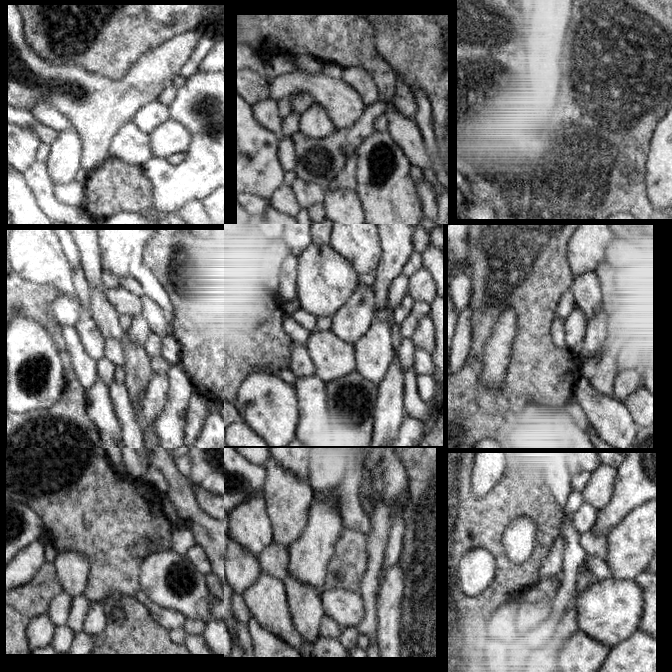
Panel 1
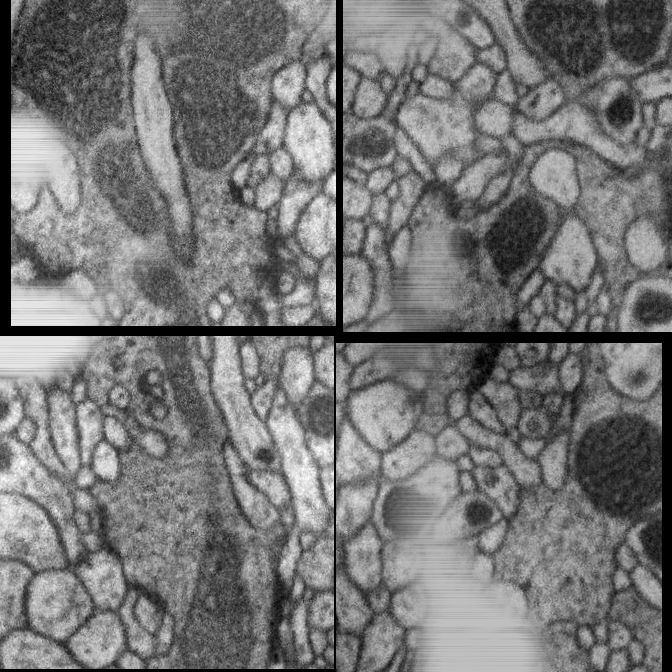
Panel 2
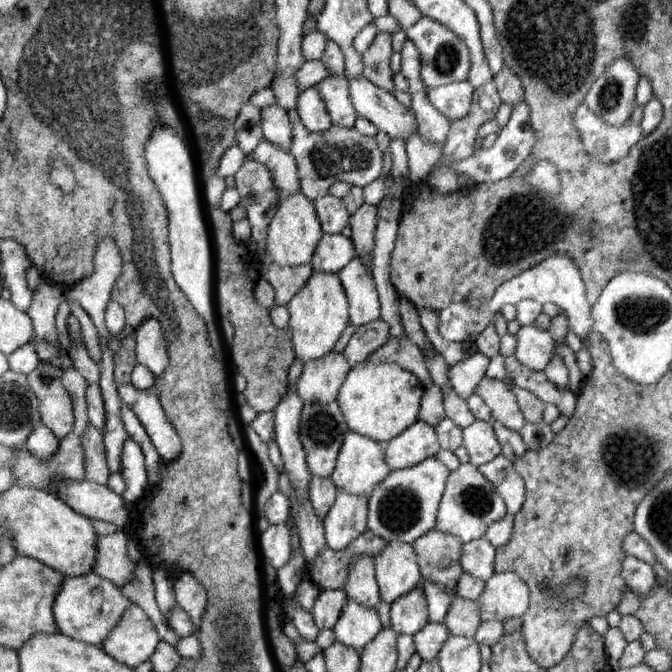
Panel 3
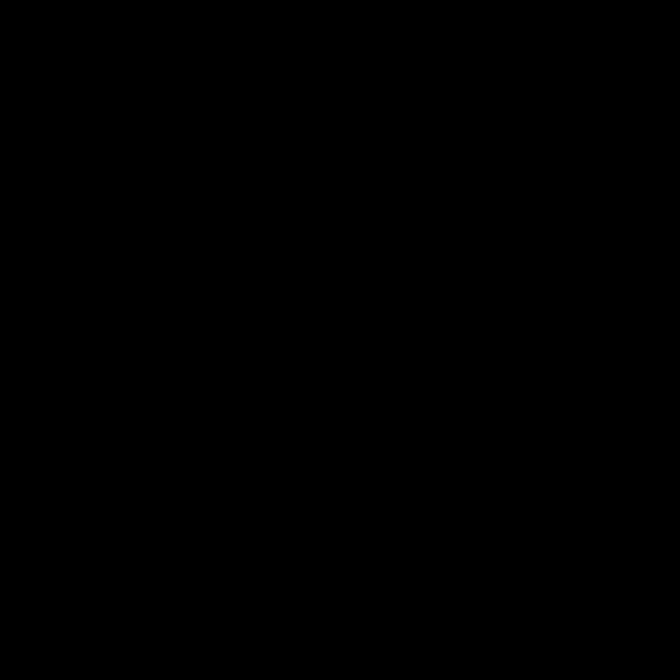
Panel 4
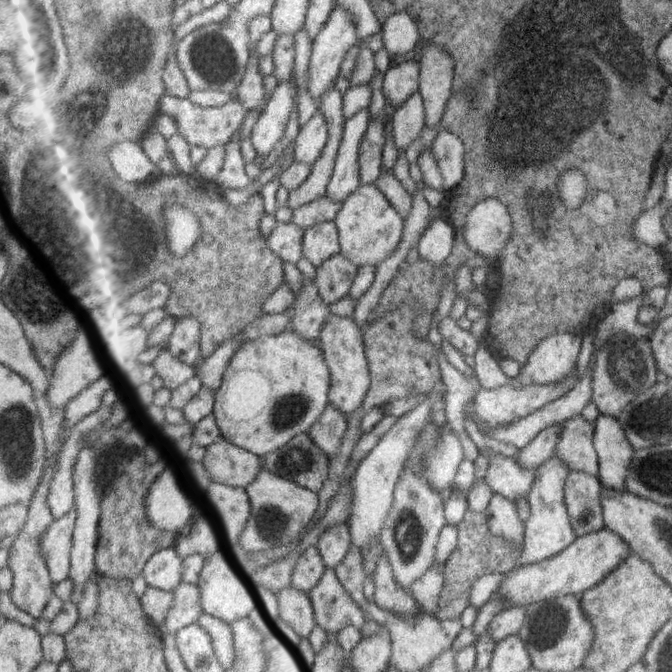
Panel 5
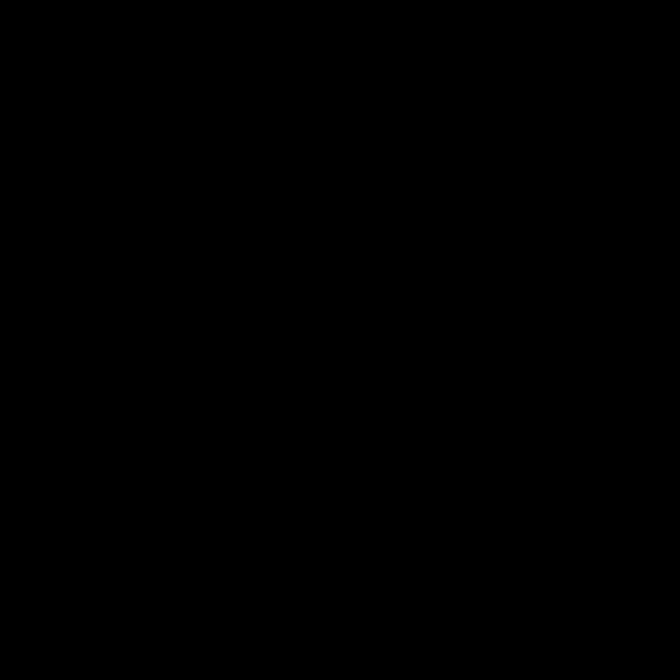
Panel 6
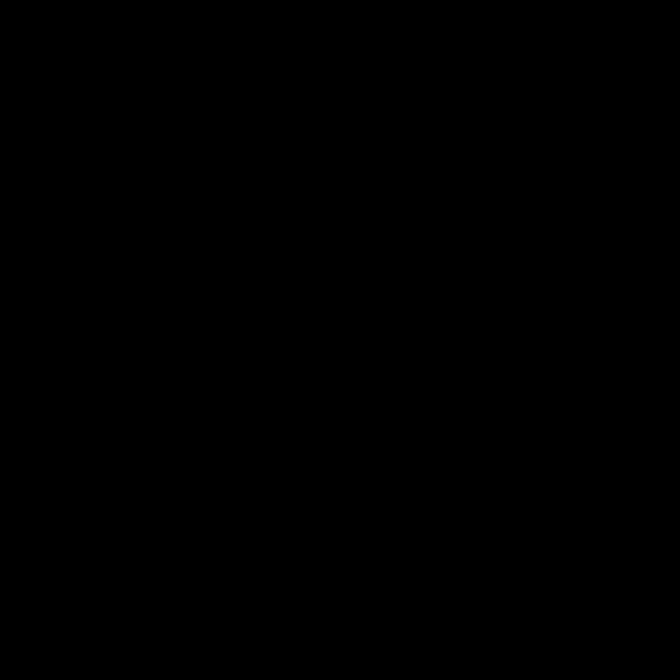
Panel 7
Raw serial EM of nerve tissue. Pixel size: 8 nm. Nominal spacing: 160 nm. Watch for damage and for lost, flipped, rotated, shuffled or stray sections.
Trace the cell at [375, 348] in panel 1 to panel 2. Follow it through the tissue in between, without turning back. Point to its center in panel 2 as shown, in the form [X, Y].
[297, 376]

